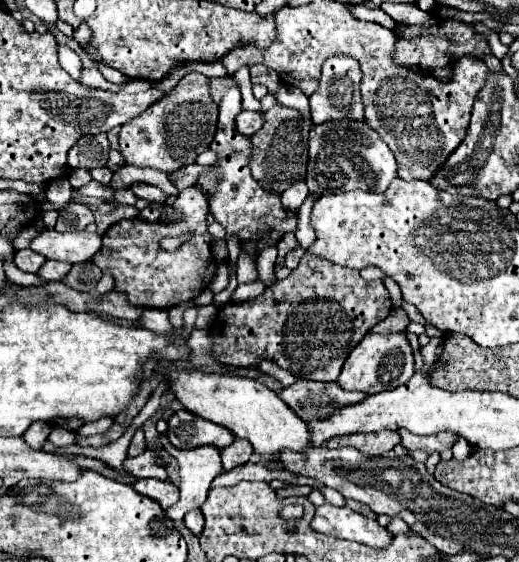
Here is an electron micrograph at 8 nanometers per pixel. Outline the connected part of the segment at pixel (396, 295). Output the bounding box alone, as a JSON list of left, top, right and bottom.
[383,276,402,308]

